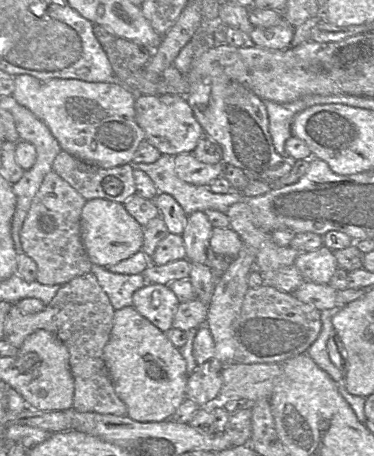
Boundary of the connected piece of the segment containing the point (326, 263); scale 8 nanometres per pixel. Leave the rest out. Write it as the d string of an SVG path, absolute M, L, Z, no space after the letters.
M324 245L315 251L300 252L294 263L305 280L317 284L330 284L339 267L334 252Z

